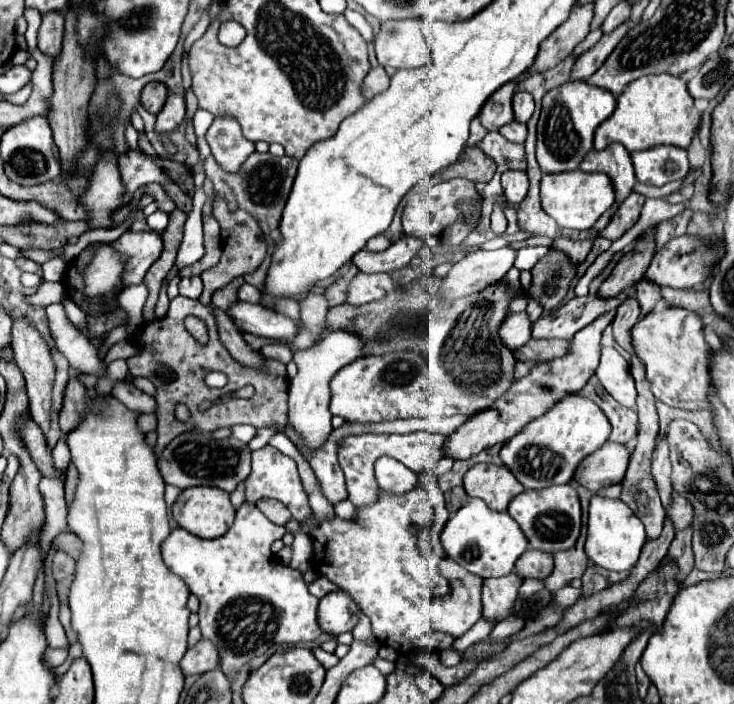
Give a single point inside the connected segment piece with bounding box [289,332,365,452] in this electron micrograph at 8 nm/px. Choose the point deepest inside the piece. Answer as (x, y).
(309, 394)

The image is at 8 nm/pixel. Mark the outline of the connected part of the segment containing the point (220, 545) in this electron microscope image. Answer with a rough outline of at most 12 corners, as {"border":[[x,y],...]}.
{"border":[[243,502],[215,540],[183,528],[167,568],[199,598],[229,680],[275,642],[321,634],[289,530]]}

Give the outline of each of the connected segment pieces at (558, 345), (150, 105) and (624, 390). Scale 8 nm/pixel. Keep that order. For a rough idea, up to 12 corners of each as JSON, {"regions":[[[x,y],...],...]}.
{"regions":[[[531,338],[519,360],[549,360],[569,352],[569,340]],[[149,82],[141,92],[141,104],[157,114],[167,100],[167,86]],[[601,350],[597,378],[621,406],[635,408],[629,362]]]}

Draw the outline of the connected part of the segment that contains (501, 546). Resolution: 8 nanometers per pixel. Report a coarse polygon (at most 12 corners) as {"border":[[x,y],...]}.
{"border":[[479,498],[451,514],[443,550],[491,578],[529,548],[507,512]]}

